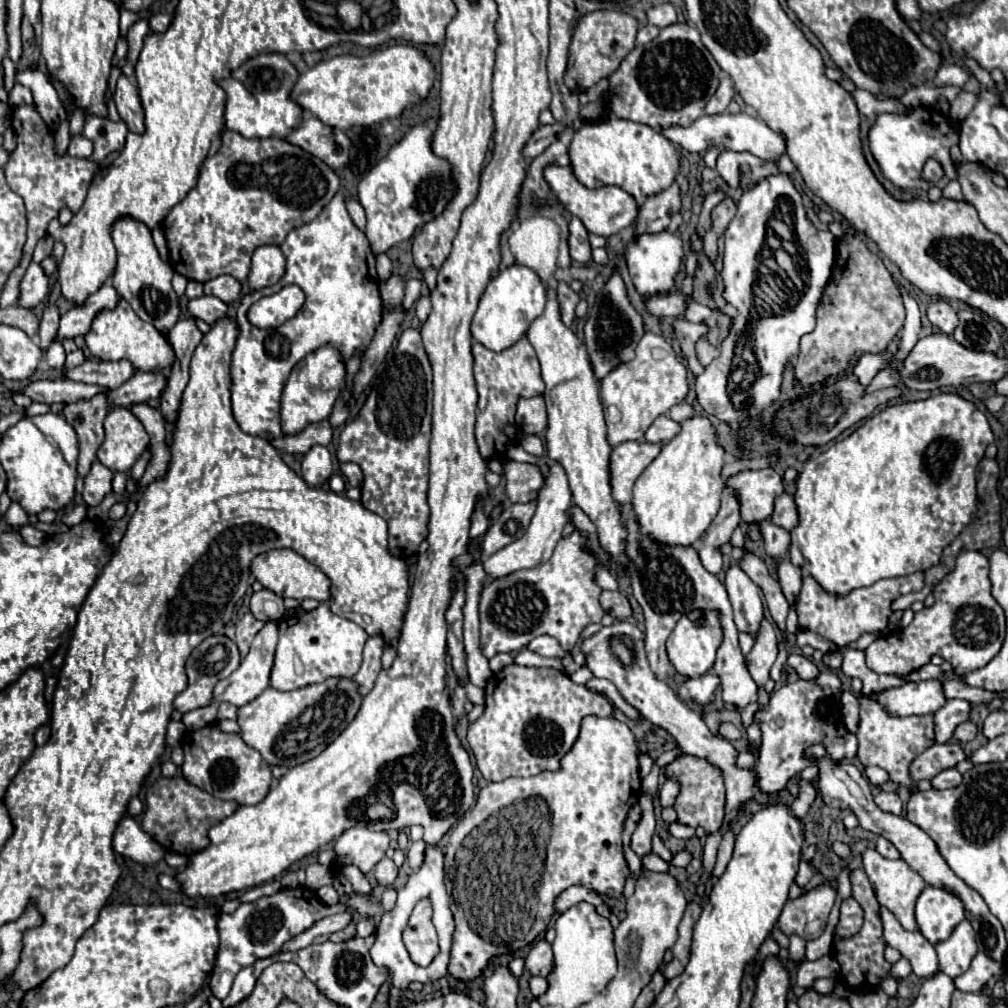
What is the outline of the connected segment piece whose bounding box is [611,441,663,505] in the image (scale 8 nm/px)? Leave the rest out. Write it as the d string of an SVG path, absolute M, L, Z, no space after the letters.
M625 441L611 453L611 487L613 499L623 505L633 499L633 483L641 471L659 455L663 443L651 445L647 441Z

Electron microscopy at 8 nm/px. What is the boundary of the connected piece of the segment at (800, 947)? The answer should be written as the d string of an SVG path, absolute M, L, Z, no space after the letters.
M793 933L789 937L789 957L797 963L803 963L805 961L805 945L807 945L807 941L803 941L803 937Z

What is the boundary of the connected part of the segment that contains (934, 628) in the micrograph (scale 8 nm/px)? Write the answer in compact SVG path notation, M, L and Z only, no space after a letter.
M963 549L957 553L957 563L947 577L935 589L935 603L915 613L911 625L899 629L893 635L881 635L867 649L867 665L875 673L909 675L915 669L931 663L933 655L949 661L957 675L985 667L1001 649L1003 637L999 635L997 617L1003 615L1001 605L991 595L989 561L975 549Z

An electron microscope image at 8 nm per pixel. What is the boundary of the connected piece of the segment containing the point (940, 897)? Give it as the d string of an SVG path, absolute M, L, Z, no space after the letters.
M927 885L917 899L915 919L919 931L929 943L945 941L951 931L965 919L965 907L953 893L947 889Z

